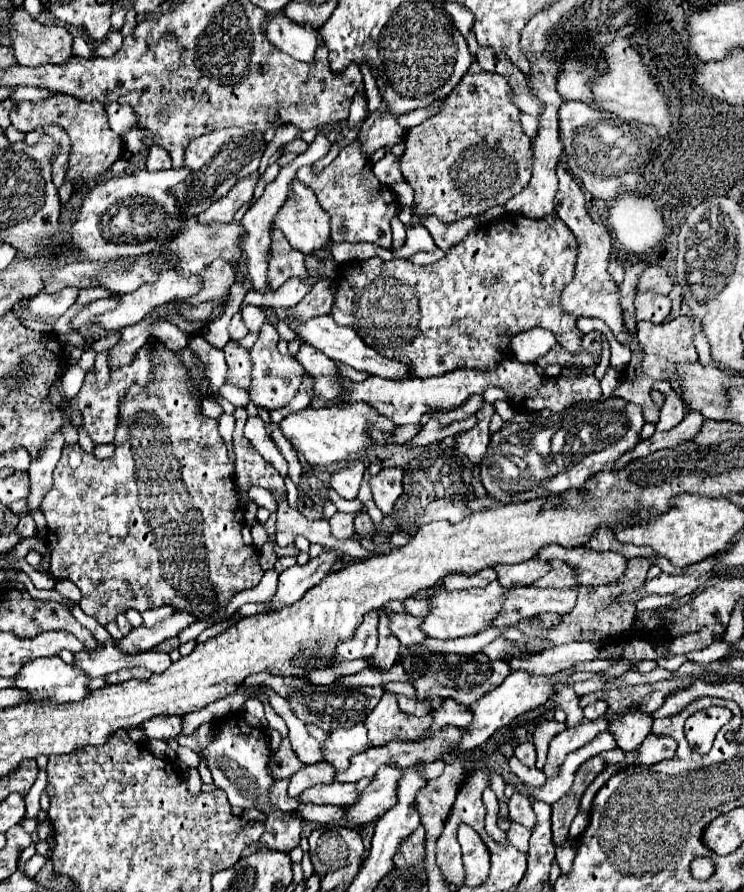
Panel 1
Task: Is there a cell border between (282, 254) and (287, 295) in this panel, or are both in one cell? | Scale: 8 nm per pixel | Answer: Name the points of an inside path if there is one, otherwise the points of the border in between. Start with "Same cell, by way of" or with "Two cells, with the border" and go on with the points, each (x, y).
Two cells, with the border (268, 292), (274, 293), (277, 289), (281, 288), (281, 285), (284, 285), (292, 278), (308, 282), (308, 276)

